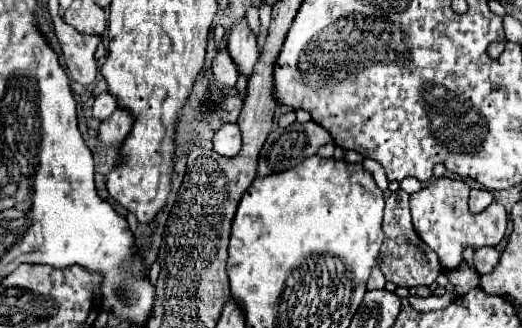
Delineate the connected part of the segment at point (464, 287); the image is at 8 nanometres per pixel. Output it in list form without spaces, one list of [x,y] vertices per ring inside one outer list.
[[[463,264],[463,268],[457,268],[455,272],[447,272],[447,278],[455,286],[457,296],[463,296],[463,294],[471,292],[479,284],[479,274],[473,272],[467,264]]]

